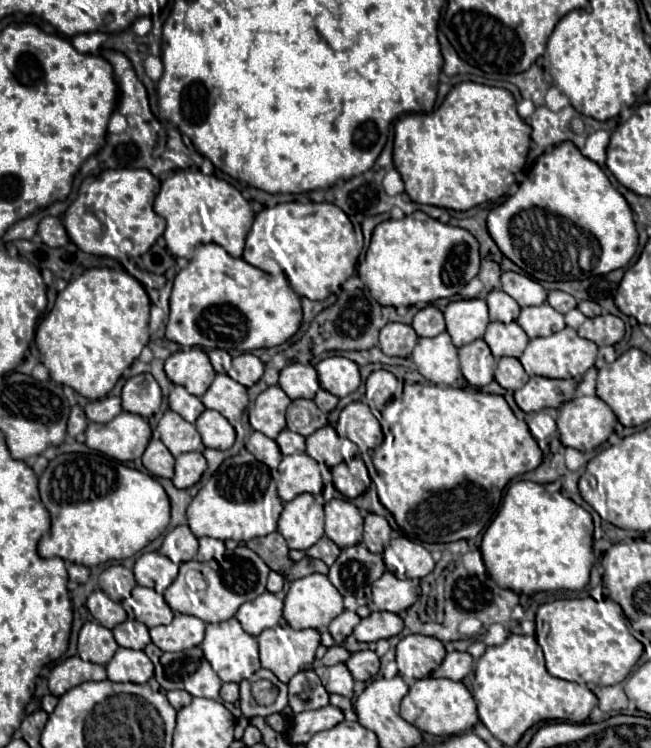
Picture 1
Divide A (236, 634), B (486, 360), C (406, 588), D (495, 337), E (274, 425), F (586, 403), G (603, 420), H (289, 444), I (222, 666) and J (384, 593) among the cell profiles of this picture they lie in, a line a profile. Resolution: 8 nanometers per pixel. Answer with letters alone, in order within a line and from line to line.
A I
B
C J
D
E
F G
H

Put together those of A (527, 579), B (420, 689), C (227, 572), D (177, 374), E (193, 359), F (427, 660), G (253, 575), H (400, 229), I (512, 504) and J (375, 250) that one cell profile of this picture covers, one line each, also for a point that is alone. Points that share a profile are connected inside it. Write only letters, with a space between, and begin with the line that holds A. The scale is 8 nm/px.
A I
B
C G
D E
F
H J

